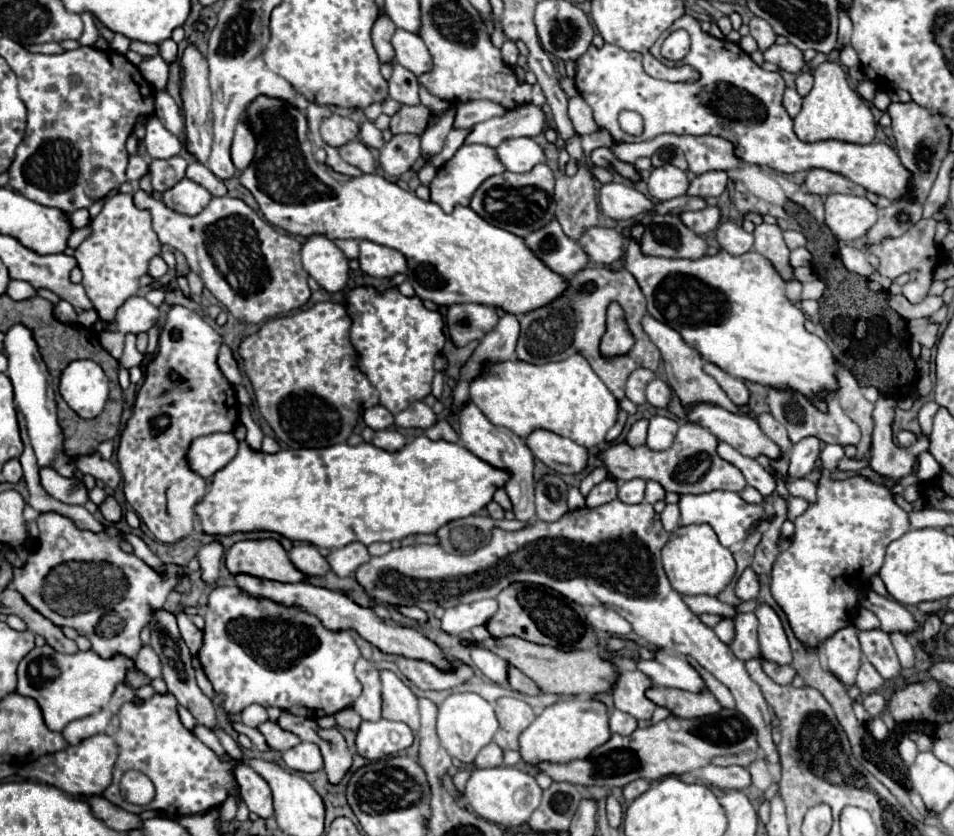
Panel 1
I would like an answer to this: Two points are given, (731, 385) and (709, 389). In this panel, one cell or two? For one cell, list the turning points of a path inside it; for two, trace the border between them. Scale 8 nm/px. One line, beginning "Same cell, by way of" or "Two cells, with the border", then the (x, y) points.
Two cells, with the border (704, 361), (704, 371), (709, 376), (712, 376), (725, 391), (725, 394), (742, 409)

